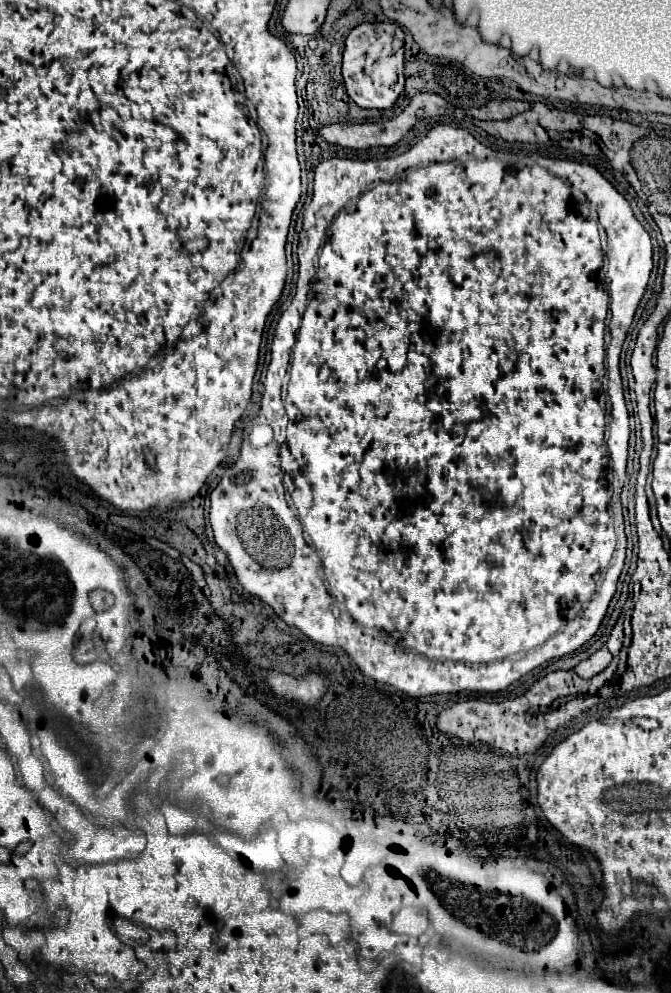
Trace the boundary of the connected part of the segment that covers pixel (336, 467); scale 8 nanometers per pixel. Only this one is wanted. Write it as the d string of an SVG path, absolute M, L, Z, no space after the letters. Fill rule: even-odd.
M438 124L438 126L434 126L434 128L432 128L432 130L430 130L430 132L428 132L428 134L426 134L426 136L424 136L424 138L422 138L422 140L420 140L420 142L418 142L418 144L416 144L416 146L414 146L414 148L412 148L412 150L408 150L408 152L406 152L406 154L402 154L402 156L396 156L396 158L388 158L388 160L348 160L348 158L328 158L328 160L324 160L324 162L320 162L320 164L318 164L318 168L316 168L316 170L314 170L314 194L312 194L312 202L310 202L310 204L308 204L308 206L306 206L306 210L304 210L304 216L303 216L303 220L302 220L302 232L300 232L300 234L299 234L299 244L298 244L298 265L299 265L299 269L298 269L298 281L297 281L297 284L296 284L296 293L295 293L295 296L294 296L294 298L293 298L293 300L292 300L292 306L290 306L290 310L284 310L284 311L283 311L283 313L282 313L282 316L280 316L280 320L278 320L278 324L276 324L276 332L274 332L274 342L272 342L272 358L270 358L270 364L268 364L268 372L266 372L266 382L264 382L264 396L262 396L262 406L260 406L260 412L258 412L258 416L256 416L256 417L255 417L255 418L254 418L254 419L253 419L253 420L251 420L251 421L250 421L250 422L249 422L249 423L248 423L248 424L247 424L247 425L246 425L246 428L245 428L245 429L244 429L244 432L243 432L243 434L245 434L245 435L248 435L248 438L244 438L244 440L242 440L242 448L240 448L240 458L238 458L238 460L236 460L236 464L234 464L234 466L232 466L232 468L228 468L228 470L226 470L226 472L224 472L224 476L222 476L222 480L220 480L220 484L218 484L218 486L216 486L216 490L212 490L212 496L210 496L210 500L212 500L212 504L210 504L210 512L208 512L208 518L210 518L210 524L212 524L212 530L214 530L214 540L216 540L216 544L218 544L218 546L220 546L220 550L224 550L224 552L226 552L226 556L228 556L228 560L230 560L230 566L232 566L232 570L234 570L234 576L236 576L236 580L238 580L238 582L240 582L240 586L242 586L242 588L244 588L244 592L246 592L246 594L252 594L252 596L256 596L256 598L260 598L260 600L262 600L262 602L264 602L264 604L268 604L268 606L270 606L270 608L272 608L272 610L274 610L274 612L276 612L276 614L278 614L278 618L282 618L282 620L284 620L284 622L286 622L286 624L288 624L288 626L294 626L294 628L300 628L300 630L302 630L302 632L304 632L304 634L306 634L306 630L308 630L308 636L310 636L310 638L312 638L312 640L316 640L316 642L318 642L318 644L324 644L324 646L338 646L338 648L342 648L342 650L344 650L344 652L346 652L346 654L348 654L348 656L350 656L350 660L352 660L352 662L354 662L354 664L356 664L356 666L358 666L358 668L360 668L360 672L362 672L362 674L364 674L364 676L368 676L368 678L374 678L374 680L376 680L376 682L384 682L384 684L390 684L390 686L394 686L394 688L398 688L398 690L402 690L402 692L404 692L404 694L408 694L408 696L414 696L414 698L420 698L420 696L432 696L432 694L456 694L456 692L500 692L500 690L506 690L506 688L508 688L508 686L510 686L510 684L512 684L512 682L516 682L516 680L518 680L518 678L522 678L522 676L524 676L524 674L528 674L528 672L530 672L530 670L534 670L534 668L538 668L538 666L540 666L540 664L544 664L544 662L548 662L548 660L554 660L554 658L562 658L562 656L566 656L566 654L572 654L572 652L576 652L576 650L578 650L578 648L580 648L580 646L584 646L584 644L586 644L586 642L588 642L588 640L590 640L590 638L592 638L592 636L594 636L594 634L596 634L596 630L598 630L598 628L600 628L600 624L602 624L602 618L604 618L604 616L606 616L606 610L608 610L608 604L610 604L610 600L612 600L612 596L614 596L614 592L616 592L616 582L618 582L618 576L620 576L620 572L622 572L622 570L623 570L623 567L624 567L624 561L625 561L625 557L626 557L626 545L627 545L627 537L626 537L626 534L625 534L625 528L624 528L624 517L623 517L623 513L622 513L622 505L621 505L621 498L620 498L620 496L621 496L621 492L622 492L622 488L623 488L623 481L624 481L624 478L625 478L625 476L626 476L626 458L628 458L628 434L630 434L630 428L628 428L628 410L626 410L626 404L624 404L624 394L623 394L623 384L622 384L622 380L620 380L620 372L618 372L618 360L620 360L620 350L622 350L622 344L624 344L624 338L626 338L626 332L628 332L628 328L630 328L630 324L632 324L632 318L634 318L634 312L636 312L636 308L638 308L638 302L640 302L640 298L642 298L642 294L644 294L644 288L646 288L646 284L648 284L648 278L650 278L650 270L652 270L652 240L650 240L650 234L648 234L648 232L646 232L646 230L644 230L644 226L642 226L642 224L640 224L640 222L638 222L638 220L636 220L636 216L634 216L634 212L632 212L632 208L630 208L630 204L628 204L628 200L626 200L626 198L624 198L624 196L622 196L622 194L618 194L618 192L616 192L616 188L614 188L614 186L612 186L612 184L610 184L610 182L608 182L608 180L606 180L606 178L604 178L604 176L602 176L602 174L600 174L600 172L598 172L598 170L596 170L596 168L592 168L592 166L588 166L588 164L578 164L578 162L573 162L573 161L571 161L571 162L570 162L570 160L561 160L561 159L556 159L556 158L555 158L555 159L553 159L553 158L548 158L548 157L542 157L542 156L541 156L541 155L539 155L539 154L530 154L530 155L524 155L524 154L514 154L514 153L510 153L510 152L506 152L506 151L503 151L503 150L499 150L499 151L496 151L496 150L492 150L492 149L491 149L491 148L488 148L488 147L486 147L486 146L485 146L485 145L483 145L483 144L482 144L482 143L480 143L480 142L479 142L479 141L478 141L478 140L476 140L476 138L472 138L472 134L468 134L468 132L467 132L467 131L466 131L466 130L464 130L464 129L462 129L462 128L452 128L452 126L446 126L446 124ZM252 570L254 570L254 572L262 572L262 574L264 574L264 572L266 572L266 578L254 578L254 580L256 580L256 582L258 582L258 584L260 584L260 588L254 588L254 586L258 586L258 584L250 584L250 582L248 582L248 572L252 572Z

